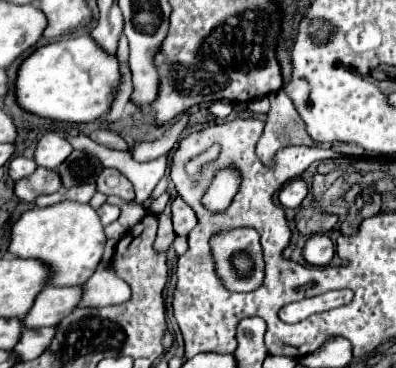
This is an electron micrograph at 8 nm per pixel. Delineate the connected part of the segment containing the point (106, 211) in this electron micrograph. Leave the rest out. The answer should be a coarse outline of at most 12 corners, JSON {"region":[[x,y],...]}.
{"region":[[109,203],[97,209],[101,223],[109,225],[119,217],[119,207]]}

